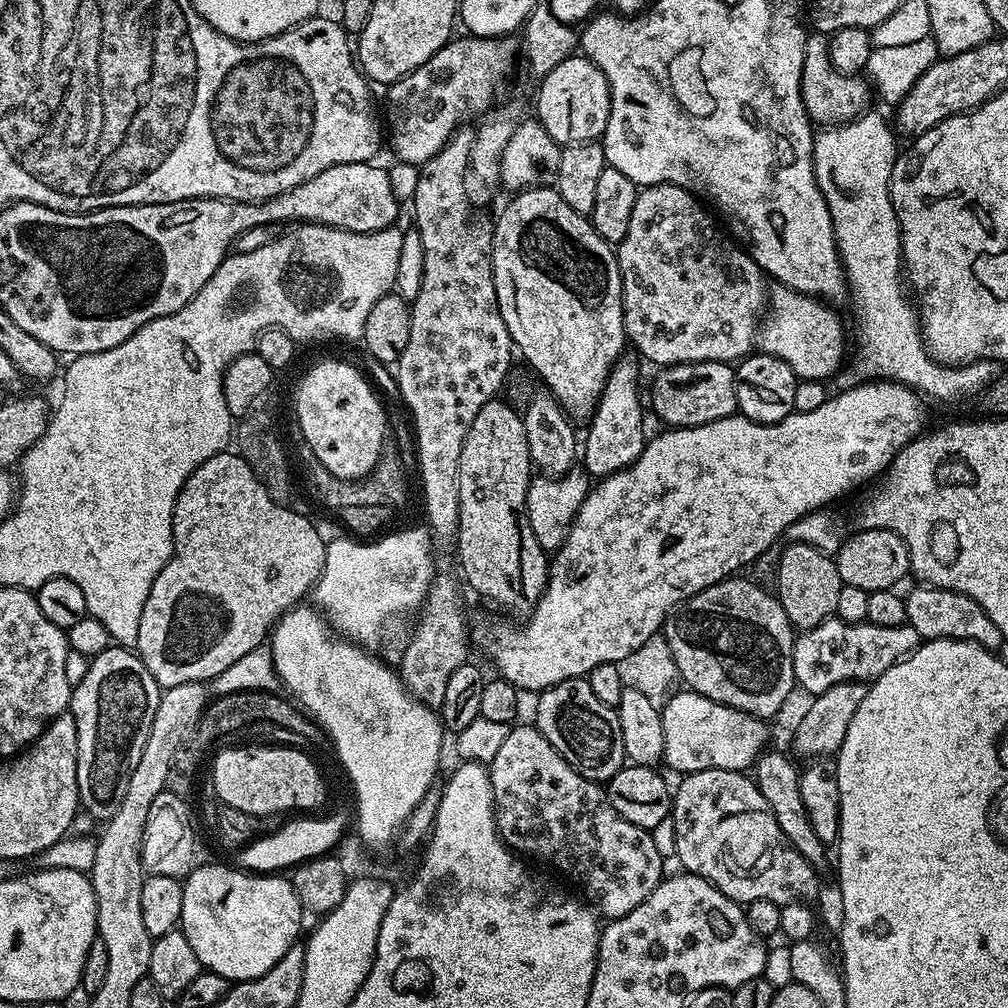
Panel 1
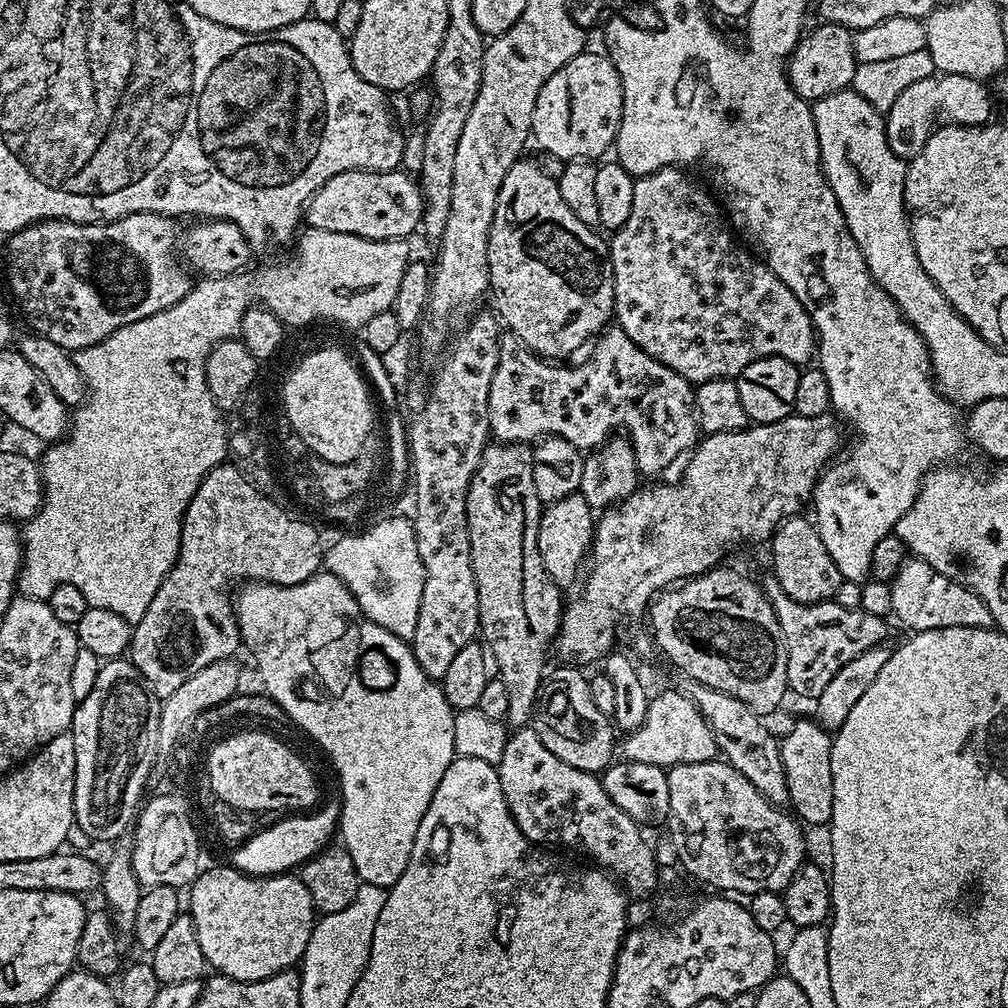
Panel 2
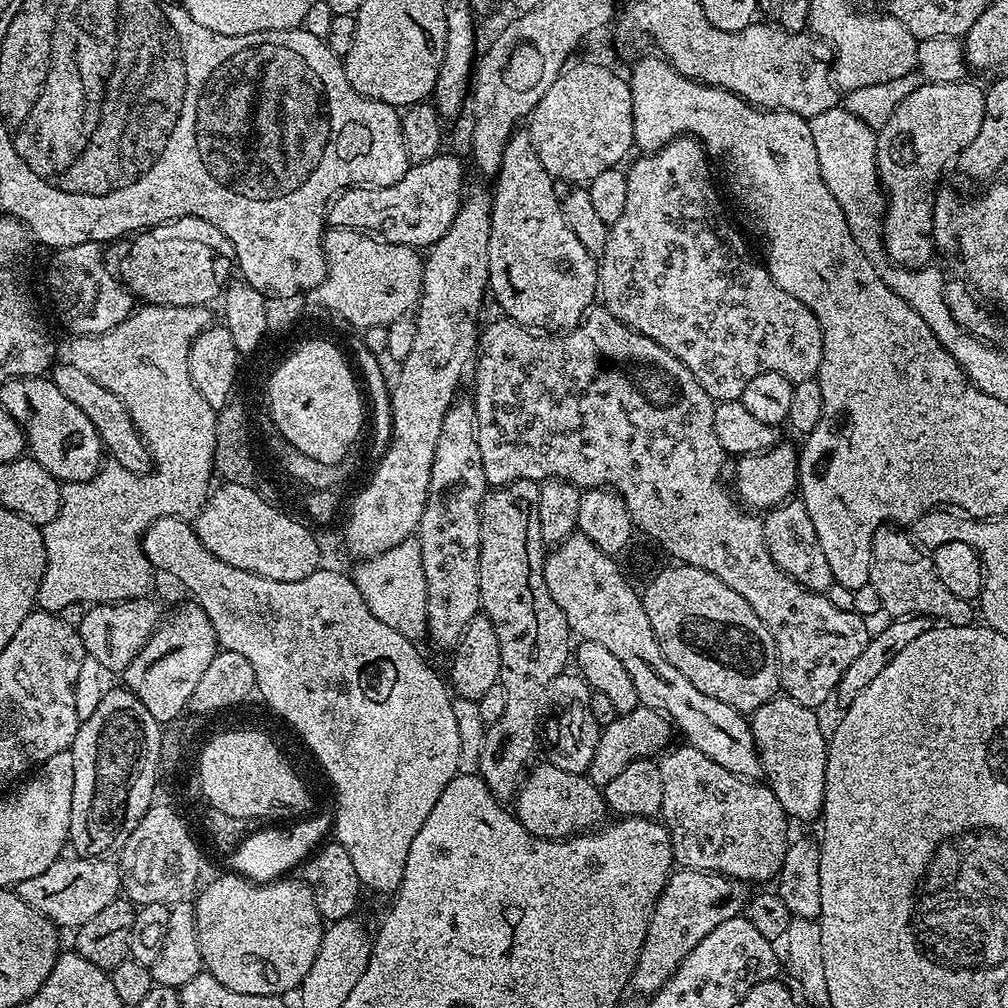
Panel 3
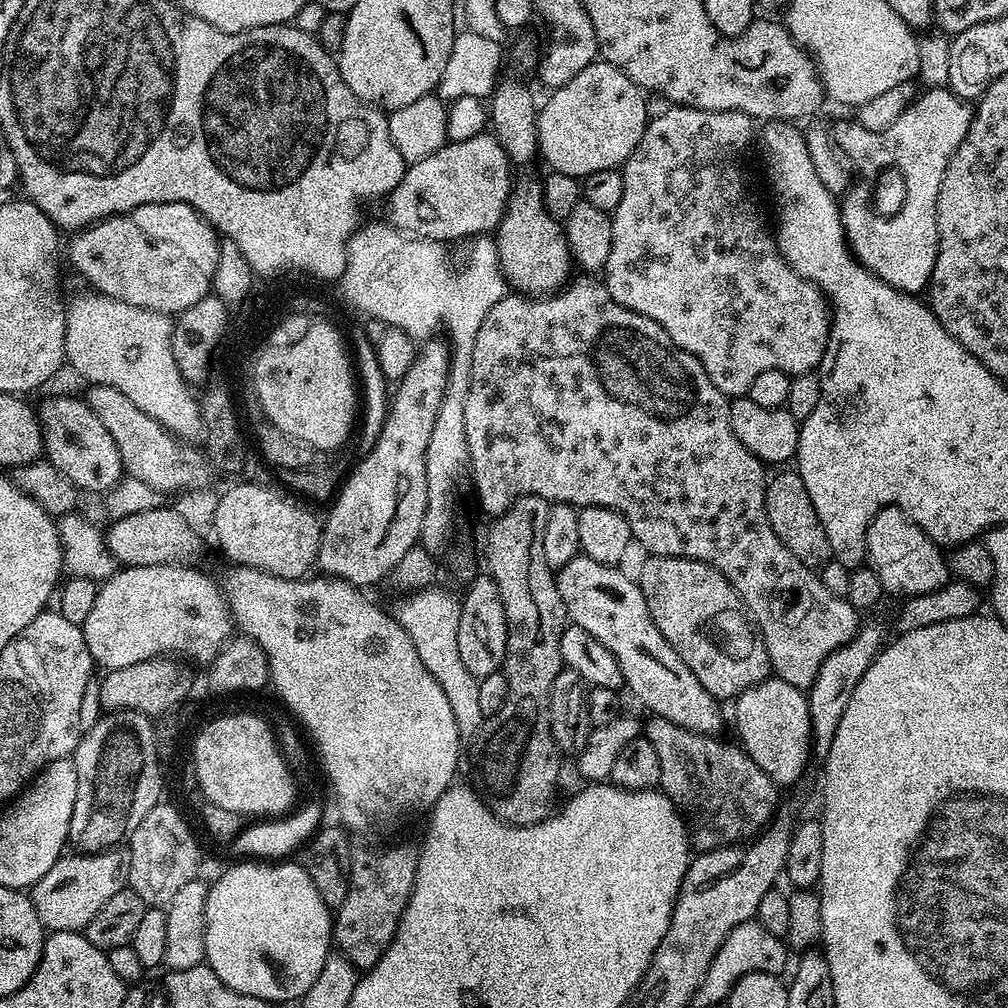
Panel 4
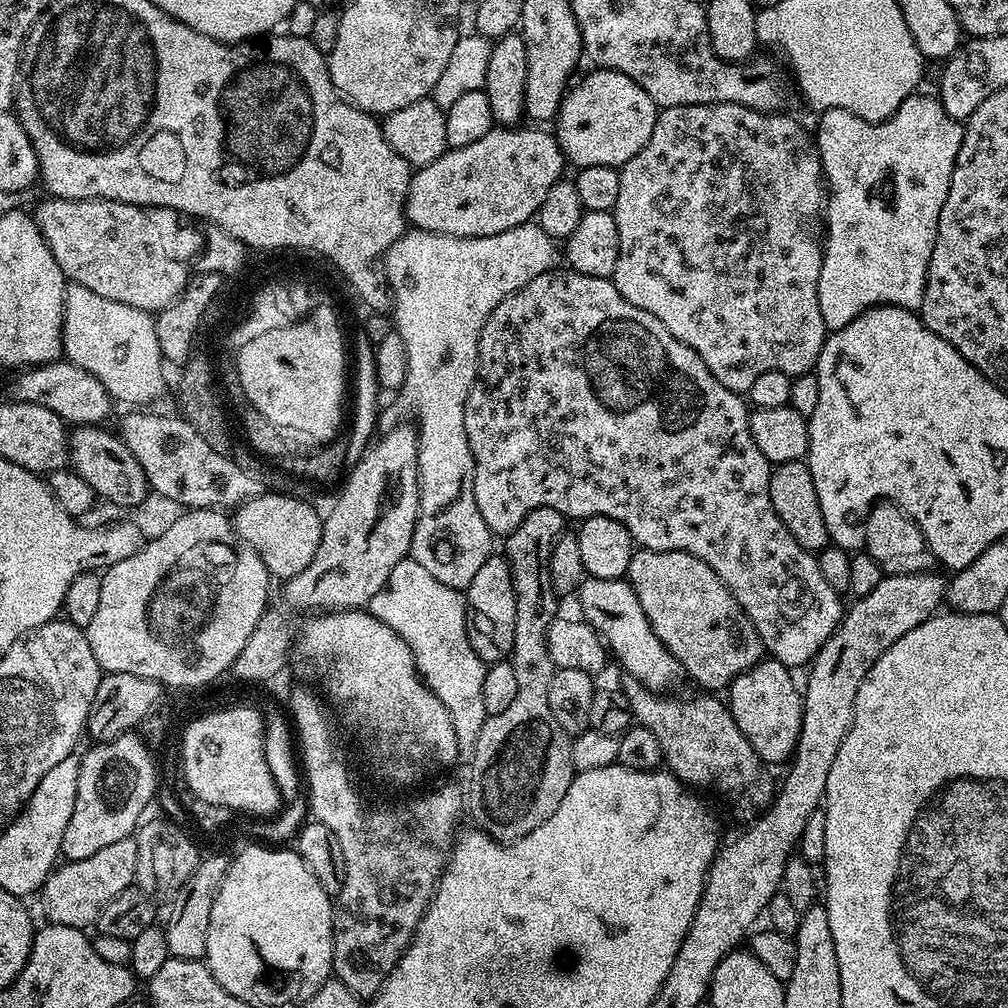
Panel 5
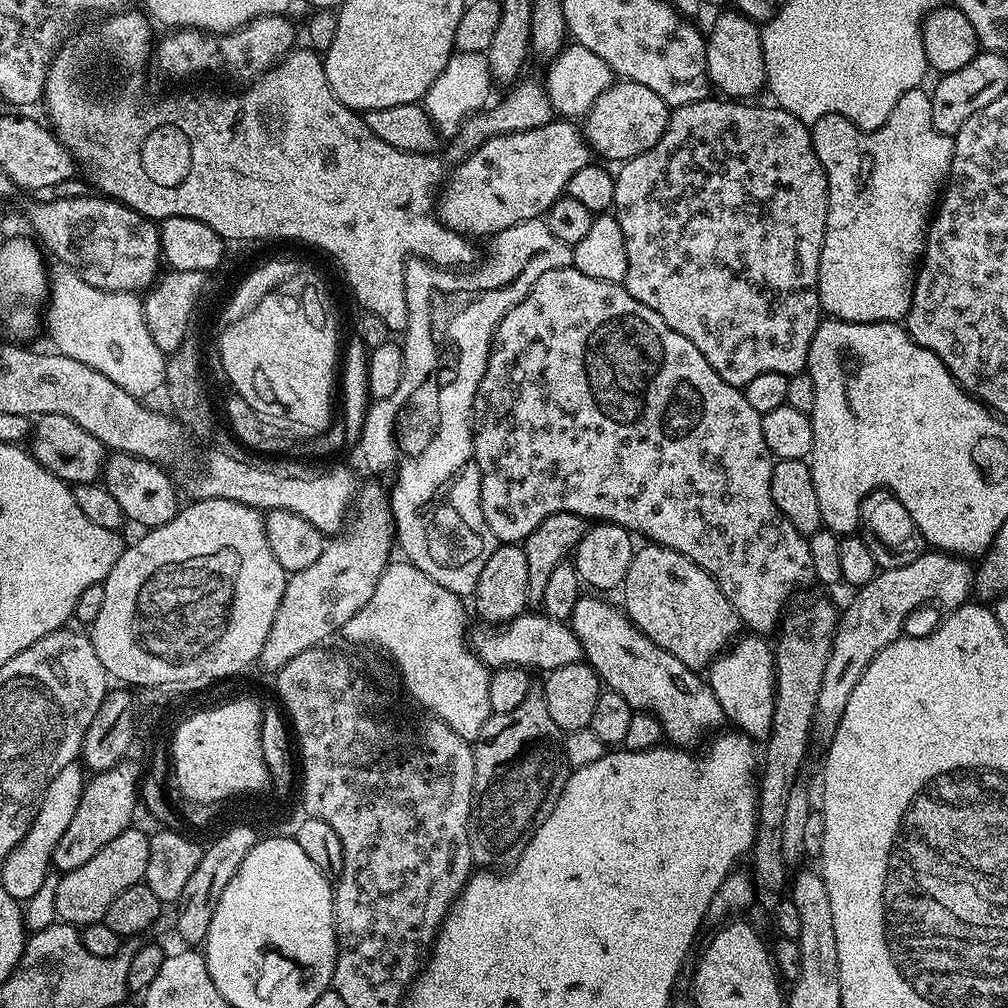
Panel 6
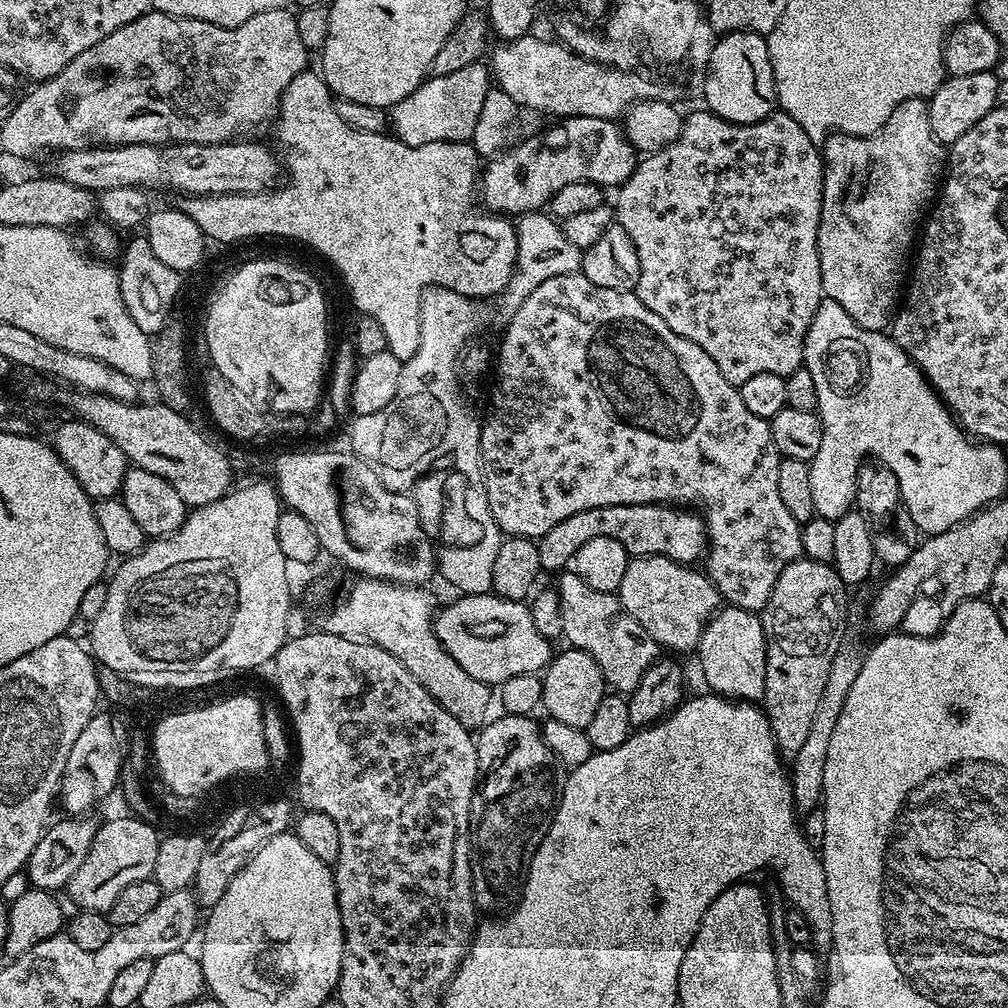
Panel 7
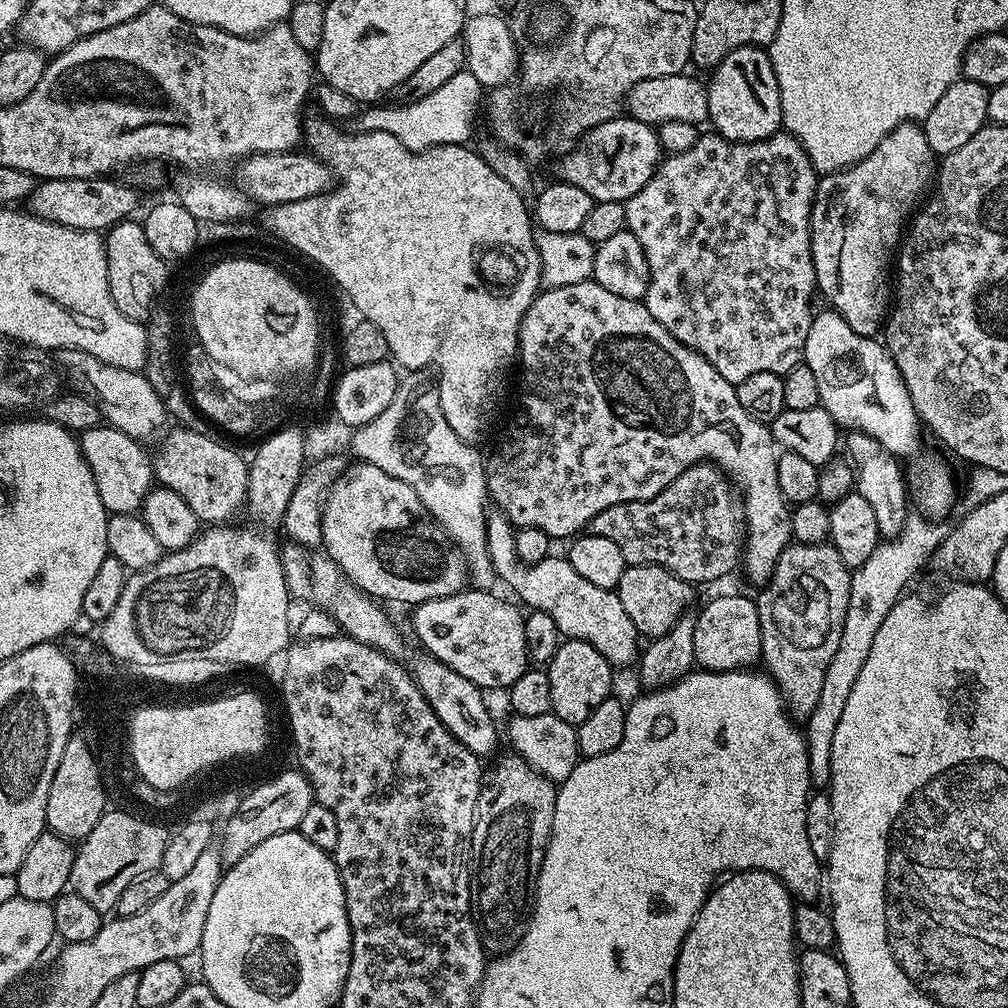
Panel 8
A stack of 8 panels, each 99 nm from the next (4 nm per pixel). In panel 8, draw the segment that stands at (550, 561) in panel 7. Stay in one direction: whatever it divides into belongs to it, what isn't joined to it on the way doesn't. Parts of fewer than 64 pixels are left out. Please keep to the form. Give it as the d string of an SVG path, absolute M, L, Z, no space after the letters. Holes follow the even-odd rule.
M711 462L690 466L685 472L678 474L678 478L674 478L674 482L670 482L670 486L666 486L666 490L662 490L654 498L649 500L631 500L630 502L622 502L618 506L606 506L606 510L602 510L602 514L594 514L594 518L588 521L587 531L598 534L598 538L606 538L608 541L616 543L618 550L622 550L622 558L625 565L653 564L654 566L662 566L666 570L670 570L670 574L682 578L687 584L693 586L708 584L711 580L720 580L727 572L732 572L735 568L737 571L738 565L742 560L744 537L746 535L744 531L744 506L741 497L738 495L731 479Z

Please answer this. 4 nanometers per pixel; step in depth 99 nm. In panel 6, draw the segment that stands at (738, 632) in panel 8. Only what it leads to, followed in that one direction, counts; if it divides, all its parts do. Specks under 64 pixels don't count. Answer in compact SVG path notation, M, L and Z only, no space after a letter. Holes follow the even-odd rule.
M760 634L741 635L712 661L706 672L708 684L714 690L714 698L718 698L718 706L722 706L724 711L725 721L756 742L768 739L774 726L776 701L776 657L773 645L764 640L767 639Z

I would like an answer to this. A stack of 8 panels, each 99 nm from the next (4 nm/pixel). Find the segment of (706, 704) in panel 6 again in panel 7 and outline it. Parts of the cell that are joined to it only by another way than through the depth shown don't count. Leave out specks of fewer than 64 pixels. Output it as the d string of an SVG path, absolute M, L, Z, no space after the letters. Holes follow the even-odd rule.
M571 570L559 573L560 585L554 591L560 595L563 639L569 645L594 658L602 670L605 685L620 694L630 694L638 686L640 673L658 659L658 645L622 606L619 595L593 590Z

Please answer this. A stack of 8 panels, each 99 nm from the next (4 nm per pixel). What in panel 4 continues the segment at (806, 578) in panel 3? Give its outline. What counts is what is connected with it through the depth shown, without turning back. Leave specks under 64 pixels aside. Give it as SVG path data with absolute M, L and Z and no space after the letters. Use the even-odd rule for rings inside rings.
M780 470L776 477L769 479L764 486L764 505L766 518L778 534L782 546L786 546L805 564L807 568L816 570L821 564L832 559L830 538L826 538L826 530L822 530L822 522L818 522L818 510L814 510L814 502L810 502L810 494L806 494L806 482L802 482L800 473L795 470Z

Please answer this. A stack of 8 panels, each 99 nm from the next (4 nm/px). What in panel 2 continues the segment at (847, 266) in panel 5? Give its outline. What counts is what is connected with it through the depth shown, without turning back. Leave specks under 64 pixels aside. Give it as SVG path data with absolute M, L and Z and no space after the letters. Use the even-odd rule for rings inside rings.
M937 74L922 82L914 82L914 86L906 86L906 90L898 94L898 102L894 102L894 106L886 113L884 129L890 142L890 150L894 150L896 156L907 162L919 154L933 132L945 124L987 124L993 119L992 100L994 101L994 96L989 85L983 80L975 80L973 76Z

